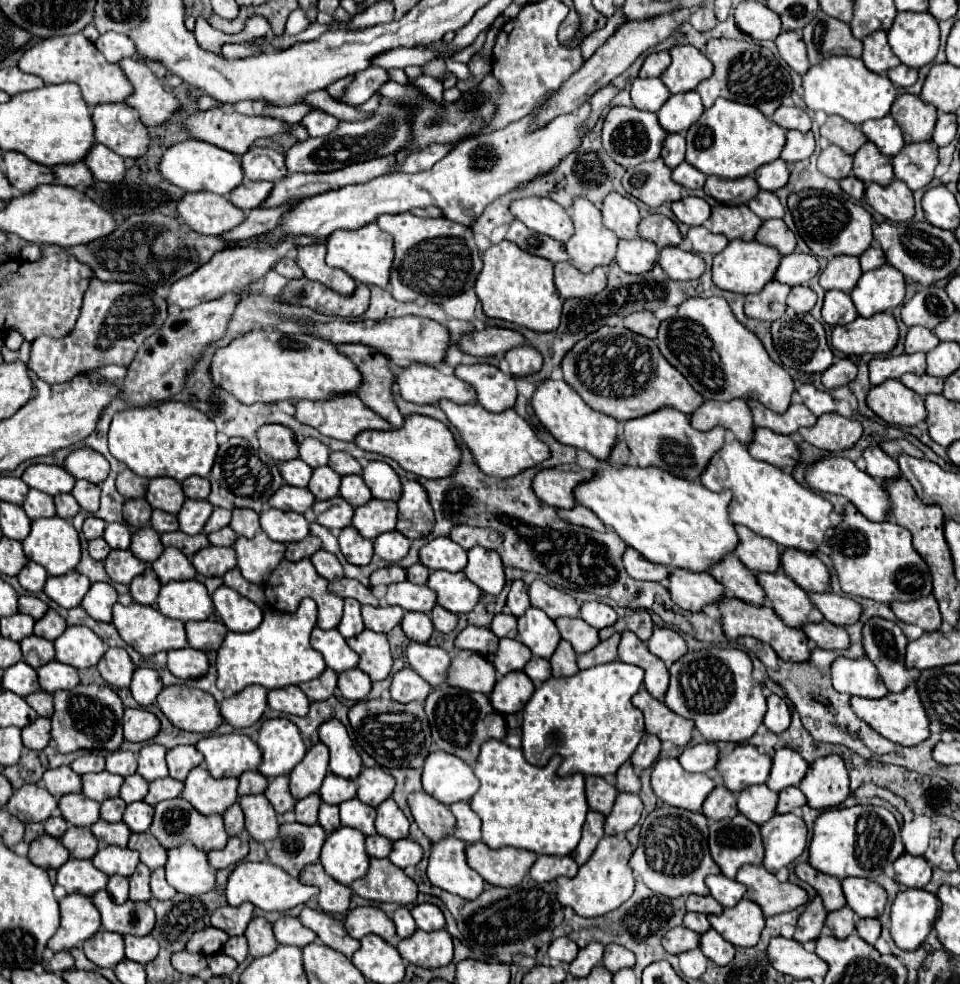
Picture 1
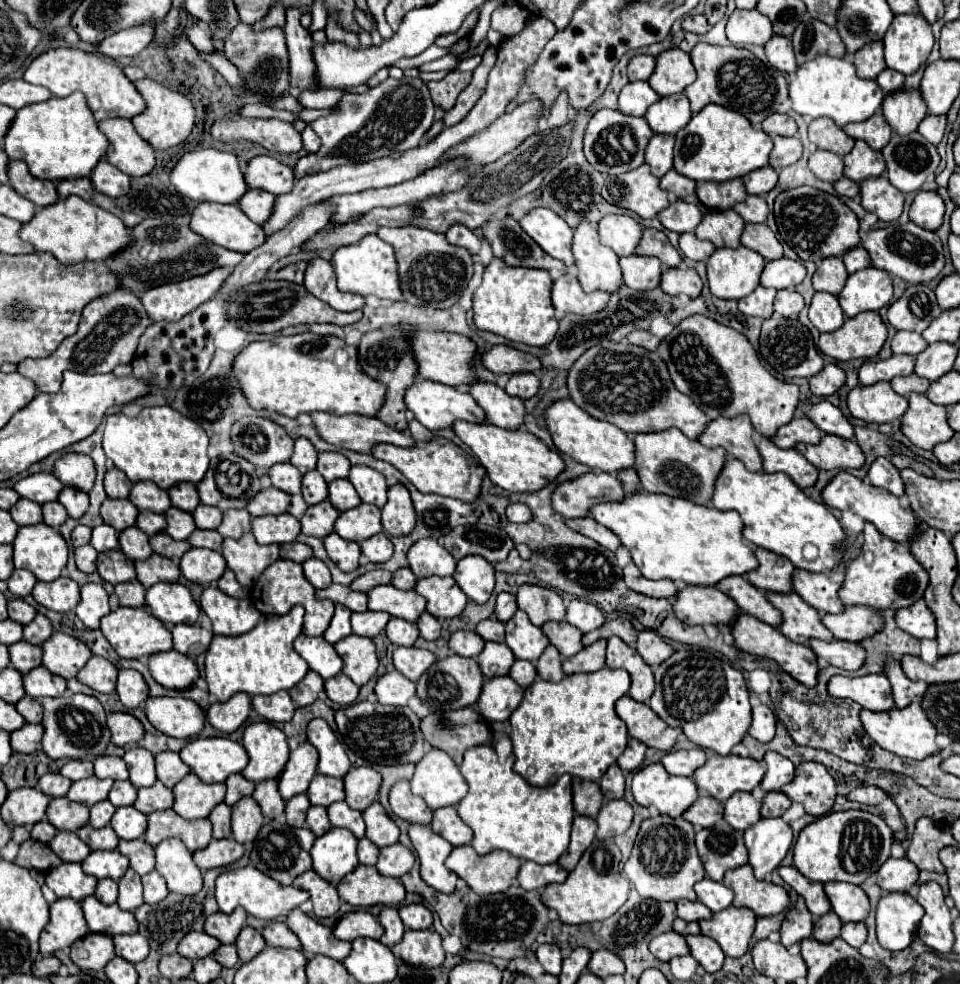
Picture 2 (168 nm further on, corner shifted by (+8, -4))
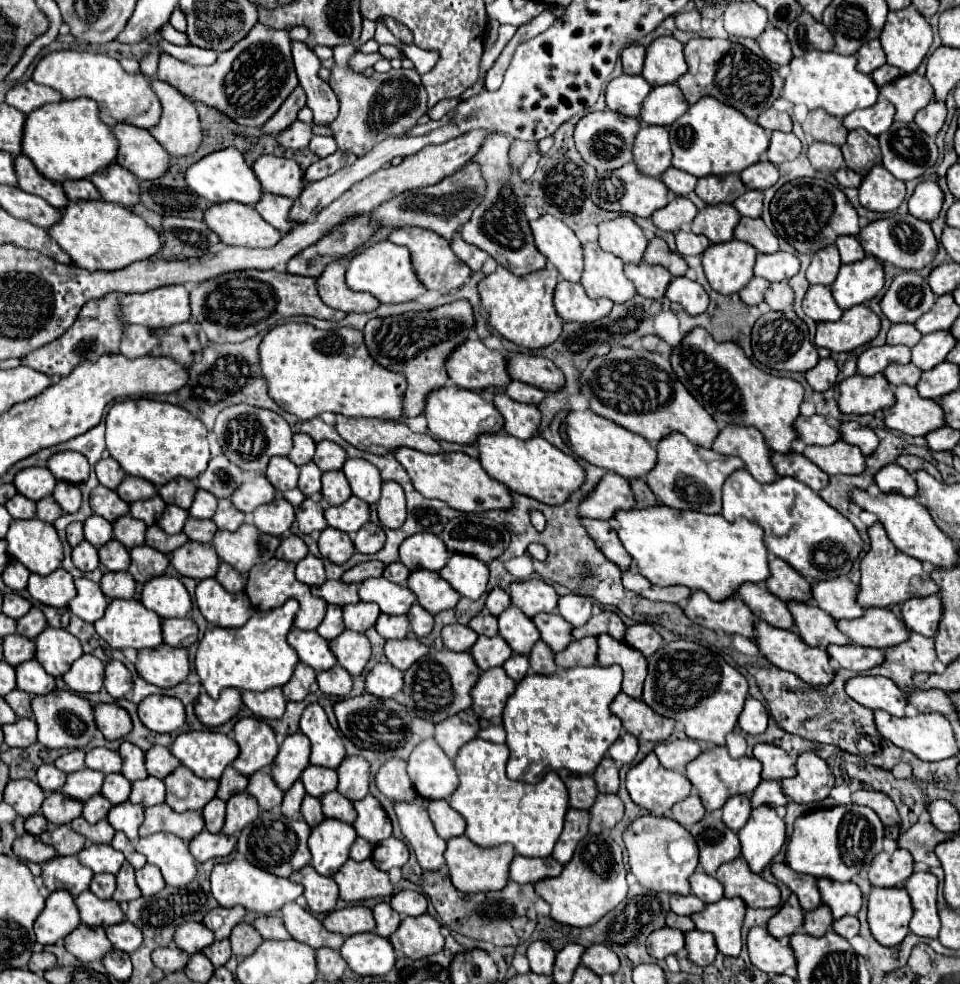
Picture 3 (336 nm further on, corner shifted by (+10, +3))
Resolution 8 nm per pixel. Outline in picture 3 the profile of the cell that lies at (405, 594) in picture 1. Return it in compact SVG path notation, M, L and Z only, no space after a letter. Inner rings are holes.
M384 577L368 579L358 585L358 595L362 601L372 601L380 605L382 613L388 615L406 615L412 603L416 601L416 595L402 585L390 583Z

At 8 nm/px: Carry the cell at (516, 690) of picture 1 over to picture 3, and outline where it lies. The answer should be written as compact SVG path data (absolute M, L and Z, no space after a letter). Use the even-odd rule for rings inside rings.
M492 667L484 671L472 689L474 713L482 719L500 717L514 689L516 689L516 683L504 673L502 667Z

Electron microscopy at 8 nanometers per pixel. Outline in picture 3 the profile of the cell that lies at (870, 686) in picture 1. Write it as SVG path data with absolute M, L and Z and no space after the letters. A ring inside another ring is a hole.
M856 675L846 681L846 693L868 709L882 709L890 715L904 717L906 693L900 691L888 677Z

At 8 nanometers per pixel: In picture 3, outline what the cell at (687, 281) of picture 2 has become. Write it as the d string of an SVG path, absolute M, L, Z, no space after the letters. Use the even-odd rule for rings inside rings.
M674 277L666 289L666 297L670 301L676 301L680 305L684 305L684 309L690 315L698 315L704 313L708 307L708 293L704 291L704 287L698 281L684 277Z

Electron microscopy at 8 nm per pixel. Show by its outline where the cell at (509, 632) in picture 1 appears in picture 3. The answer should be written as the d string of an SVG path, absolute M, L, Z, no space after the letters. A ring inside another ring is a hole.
M478 615L468 623L478 635L486 635L486 637L494 637L498 635L498 619L494 615Z

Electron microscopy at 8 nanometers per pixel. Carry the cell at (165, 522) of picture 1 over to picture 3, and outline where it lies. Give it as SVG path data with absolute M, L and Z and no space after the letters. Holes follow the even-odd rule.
M152 497L152 499L146 499L146 501L136 501L130 505L130 515L144 521L146 525L154 525L162 513L164 513L164 507L166 503L162 501L162 497Z

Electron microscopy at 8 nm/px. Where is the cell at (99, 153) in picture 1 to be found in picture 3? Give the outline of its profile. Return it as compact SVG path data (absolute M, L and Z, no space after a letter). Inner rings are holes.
M112 163L106 169L94 173L90 181L96 185L104 201L120 203L124 207L132 207L140 201L138 179L118 163Z

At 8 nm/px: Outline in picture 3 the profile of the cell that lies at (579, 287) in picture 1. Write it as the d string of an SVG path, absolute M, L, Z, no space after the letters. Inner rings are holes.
M560 281L554 291L554 307L564 321L578 321L578 323L594 323L606 317L612 309L612 301L606 297L590 299L584 293L580 283L572 285L570 281Z

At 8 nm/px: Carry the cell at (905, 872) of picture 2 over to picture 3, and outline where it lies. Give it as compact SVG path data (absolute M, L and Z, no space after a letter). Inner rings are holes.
M896 849L894 853L880 853L874 857L868 879L876 887L904 887L904 881L914 873L914 859L908 851Z

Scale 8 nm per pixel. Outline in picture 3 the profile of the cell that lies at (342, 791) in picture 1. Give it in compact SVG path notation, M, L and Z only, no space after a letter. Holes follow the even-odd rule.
M308 765L302 773L302 783L306 787L306 793L312 797L322 797L328 791L334 791L338 785L338 773L326 767L314 767Z

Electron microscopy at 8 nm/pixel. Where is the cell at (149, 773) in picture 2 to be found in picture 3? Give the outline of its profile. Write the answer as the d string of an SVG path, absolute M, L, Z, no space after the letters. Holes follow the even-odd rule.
M124 741L120 745L120 757L124 759L122 775L128 781L138 781L138 779L146 779L148 777L146 763L144 763L144 751L140 747L136 747L134 743Z

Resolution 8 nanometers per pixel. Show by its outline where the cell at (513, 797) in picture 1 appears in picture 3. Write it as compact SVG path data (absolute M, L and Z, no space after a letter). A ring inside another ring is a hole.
M476 737L456 755L460 787L448 799L450 807L466 819L466 837L480 847L512 843L524 857L550 857L562 833L568 811L568 791L556 771L550 771L540 783L530 785L512 781L506 775L508 747Z

